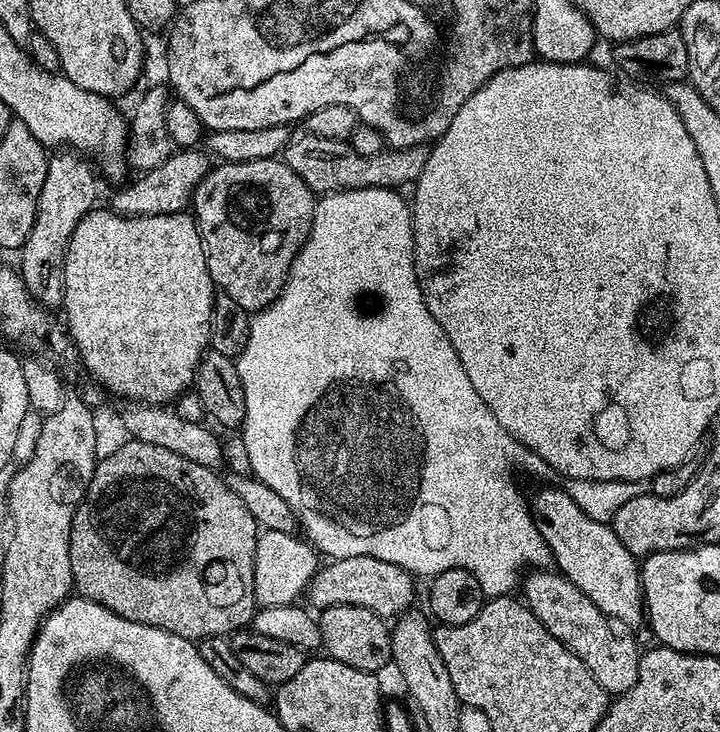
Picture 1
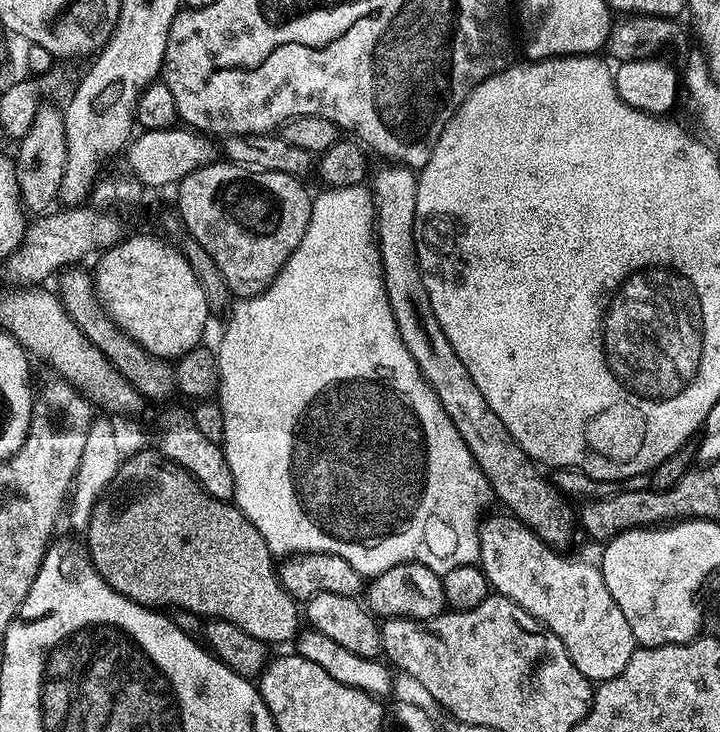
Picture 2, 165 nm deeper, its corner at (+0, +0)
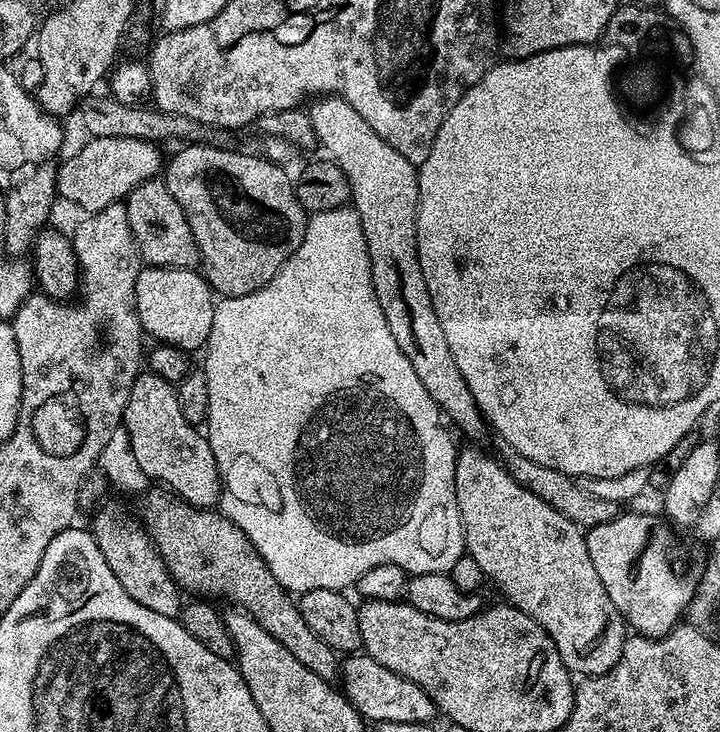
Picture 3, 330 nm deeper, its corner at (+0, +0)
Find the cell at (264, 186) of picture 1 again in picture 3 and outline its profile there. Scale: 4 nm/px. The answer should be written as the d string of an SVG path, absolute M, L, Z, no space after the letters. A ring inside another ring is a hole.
M185 143L183 145L185 148L181 152L173 154L172 161L169 164L167 161L166 167L163 169L162 179L164 185L170 190L170 194L174 194L174 198L178 201L178 206L182 206L182 210L186 214L186 222L190 222L190 230L194 234L194 242L200 251L202 275L208 281L213 293L219 294L221 297L245 296L262 286L266 286L270 282L270 278L274 278L274 274L278 274L280 267L291 258L294 250L298 250L308 225L306 213L304 207L300 204L299 198L296 196L293 177L288 177L279 163L272 163L271 160L260 154L258 156L247 156L244 152L231 152L228 148L211 148L208 144L194 143Z

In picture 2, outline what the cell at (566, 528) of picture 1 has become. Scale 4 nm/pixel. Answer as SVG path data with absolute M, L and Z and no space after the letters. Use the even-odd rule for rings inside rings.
M403 166L384 167L388 168L377 174L374 187L374 239L380 245L382 286L392 307L398 334L402 334L402 342L406 342L406 348L431 384L438 402L442 402L450 422L458 426L458 434L462 434L470 454L474 454L492 488L493 497L501 500L508 507L505 509L525 524L541 542L564 550L572 540L572 524L574 528L574 512L572 516L572 508L568 505L571 503L549 477L547 480L536 473L537 465L525 454L522 446L518 446L510 430L506 430L502 418L490 410L486 398L482 398L482 390L474 386L470 370L462 366L462 358L454 354L454 346L450 346L446 334L442 334L442 326L438 326L438 318L434 318L430 294L426 294L422 282L414 242L414 218L418 206L417 173Z

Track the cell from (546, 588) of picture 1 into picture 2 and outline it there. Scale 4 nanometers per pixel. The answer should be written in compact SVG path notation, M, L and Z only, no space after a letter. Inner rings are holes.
M489 515L480 526L478 564L484 569L489 585L499 595L522 606L522 610L540 621L547 631L553 632L562 642L562 646L566 646L574 666L578 666L578 670L587 680L599 682L622 674L622 670L626 670L626 662L630 662L638 645L630 630L630 622L626 622L622 610L618 610L618 602L614 602L610 590L606 590L606 582L599 567L595 563L583 564L580 560L567 560L557 549L541 542L515 516L503 515Z

